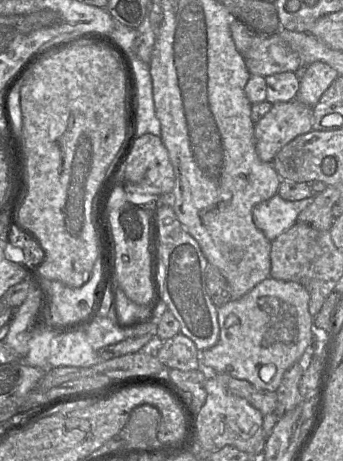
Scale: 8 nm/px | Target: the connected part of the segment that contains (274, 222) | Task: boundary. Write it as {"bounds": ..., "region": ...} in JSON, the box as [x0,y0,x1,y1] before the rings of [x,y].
{"bounds":[253,194,314,241],"region":[[[276,194],[253,208],[253,221],[264,235],[273,241],[297,223],[299,213],[310,205],[313,199],[314,196],[310,196],[299,201],[288,201]]]}

